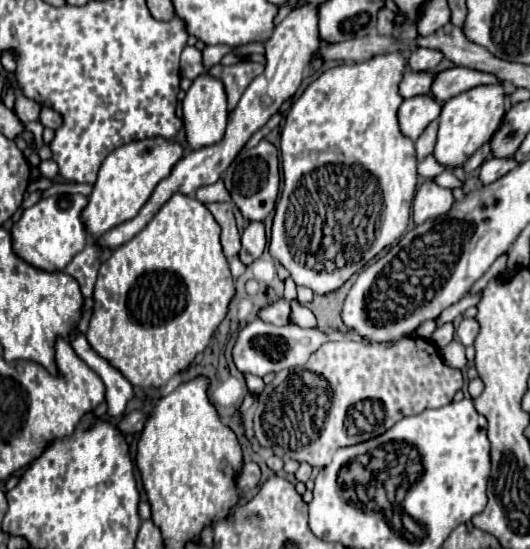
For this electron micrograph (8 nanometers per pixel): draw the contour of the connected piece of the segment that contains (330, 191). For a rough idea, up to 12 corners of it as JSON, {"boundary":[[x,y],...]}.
{"boundary":[[403,51],[323,71],[281,131],[269,253],[339,289],[409,223]]}

